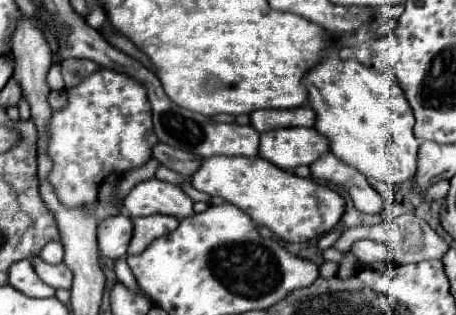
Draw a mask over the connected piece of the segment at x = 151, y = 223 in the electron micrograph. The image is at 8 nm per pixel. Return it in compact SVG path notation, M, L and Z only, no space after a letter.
M161 214L135 218L133 222L135 222L135 228L133 228L133 238L127 254L141 254L155 238L161 238L179 226L177 218L161 216Z

